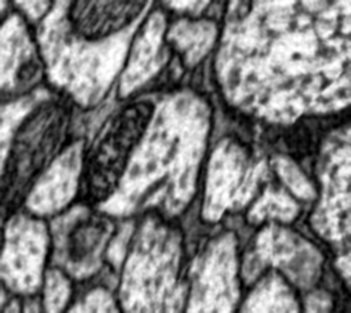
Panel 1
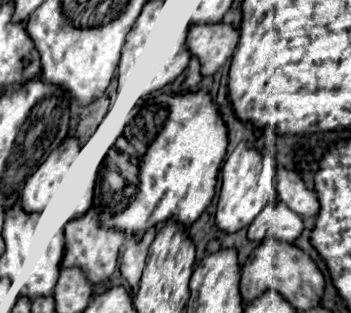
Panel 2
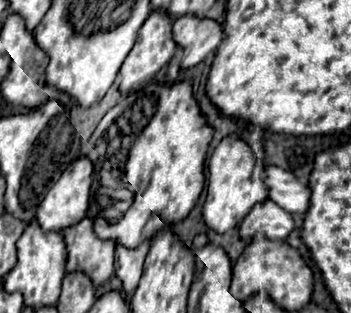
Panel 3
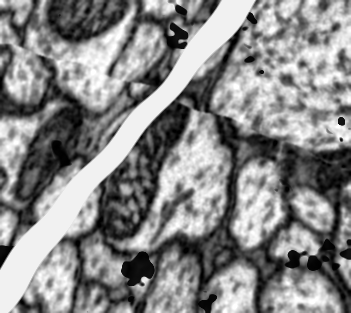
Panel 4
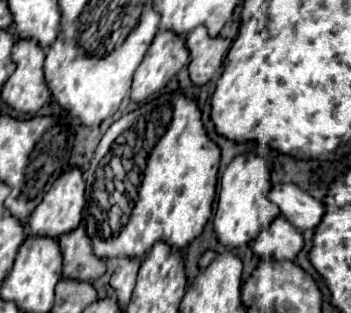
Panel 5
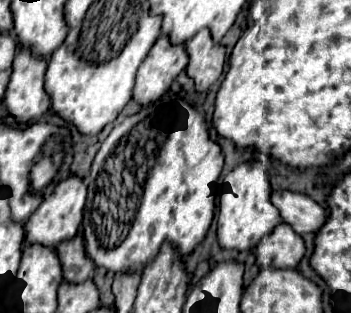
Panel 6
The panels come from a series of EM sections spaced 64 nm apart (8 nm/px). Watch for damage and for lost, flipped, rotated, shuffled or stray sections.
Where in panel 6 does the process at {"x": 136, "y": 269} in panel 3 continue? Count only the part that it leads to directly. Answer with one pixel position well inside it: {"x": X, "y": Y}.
{"x": 125, "y": 287}

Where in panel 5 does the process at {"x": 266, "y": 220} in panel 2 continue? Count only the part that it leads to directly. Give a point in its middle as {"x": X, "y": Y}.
{"x": 280, "y": 242}

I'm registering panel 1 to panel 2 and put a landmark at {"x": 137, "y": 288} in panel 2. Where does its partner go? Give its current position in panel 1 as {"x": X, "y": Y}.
{"x": 120, "y": 287}

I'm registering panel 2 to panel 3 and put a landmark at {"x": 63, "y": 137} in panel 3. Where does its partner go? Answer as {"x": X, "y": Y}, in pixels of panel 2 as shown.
{"x": 51, "y": 128}

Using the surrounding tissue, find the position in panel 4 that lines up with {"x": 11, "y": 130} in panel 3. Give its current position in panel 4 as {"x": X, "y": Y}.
{"x": 9, "y": 123}

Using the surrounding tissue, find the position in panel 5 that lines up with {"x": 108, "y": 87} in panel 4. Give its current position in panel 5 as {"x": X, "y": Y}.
{"x": 106, "y": 90}

